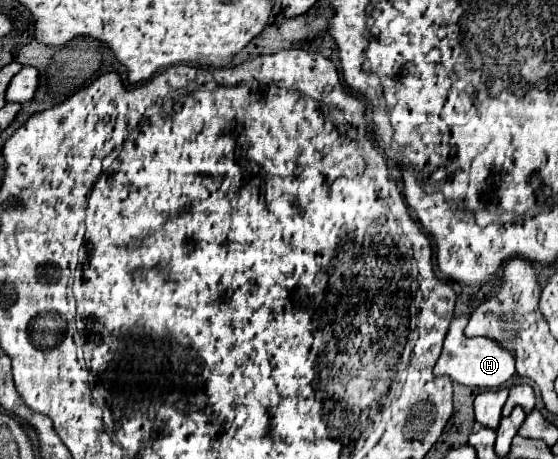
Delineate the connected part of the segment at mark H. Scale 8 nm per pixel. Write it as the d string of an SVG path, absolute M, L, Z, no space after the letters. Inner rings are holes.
M456 317L444 339L442 353L434 367L434 375L446 375L456 383L468 387L484 387L484 389L494 389L506 383L516 373L514 353L490 337L466 337L464 329L466 329L466 317Z

